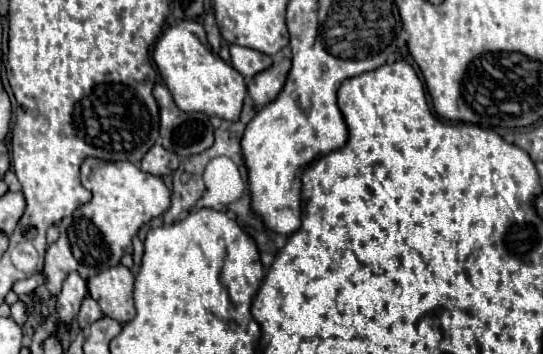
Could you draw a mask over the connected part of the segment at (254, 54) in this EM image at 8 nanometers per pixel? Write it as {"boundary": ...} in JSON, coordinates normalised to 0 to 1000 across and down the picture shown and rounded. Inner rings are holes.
{"boundary":[[[424,130],[424,158],[427,158],[427,186],[449,215],[449,220],[464,220],[471,215],[475,203],[497,192],[501,181],[501,164],[475,147],[475,141],[464,141],[464,136],[453,136],[453,130]]]}

